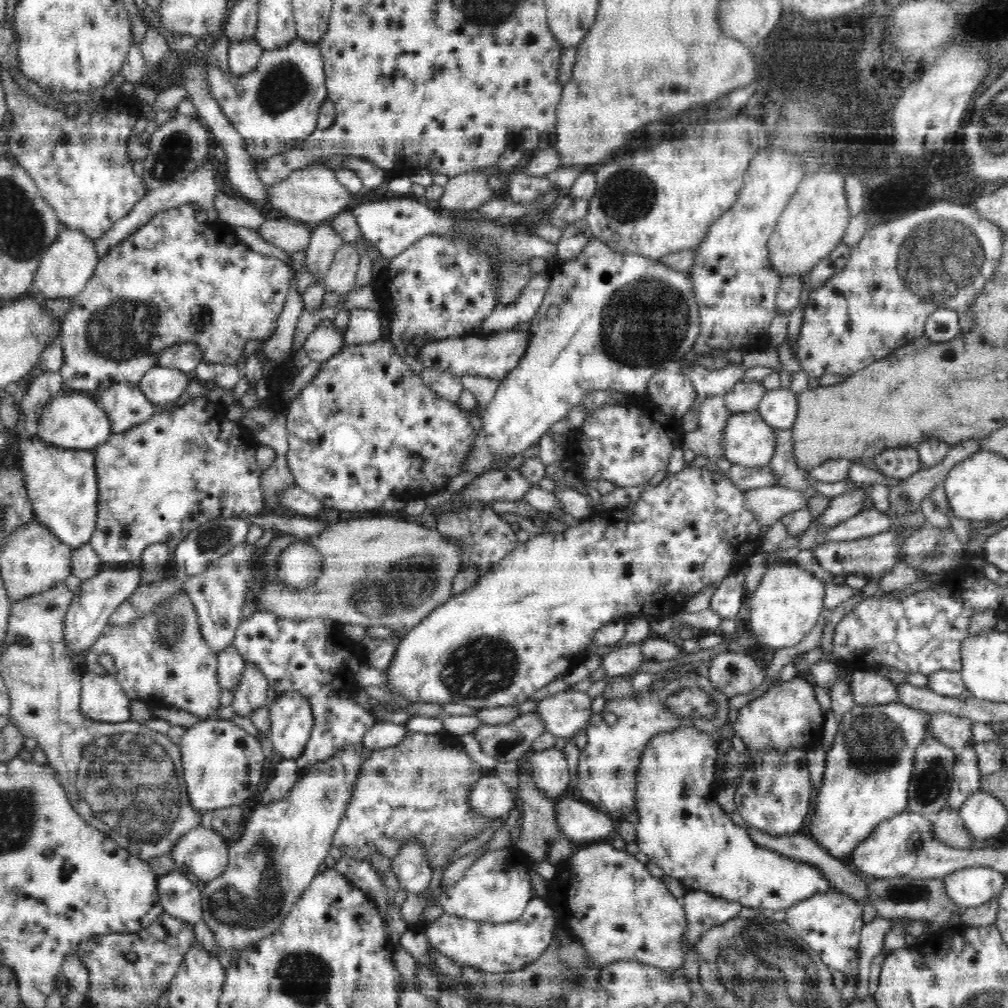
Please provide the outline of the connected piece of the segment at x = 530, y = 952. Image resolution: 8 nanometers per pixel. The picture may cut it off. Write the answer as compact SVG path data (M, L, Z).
M534 896L516 922L487 924L469 920L466 914L446 911L424 931L428 950L435 948L457 965L474 967L488 973L507 973L534 962L552 943L558 923L555 912L545 899Z

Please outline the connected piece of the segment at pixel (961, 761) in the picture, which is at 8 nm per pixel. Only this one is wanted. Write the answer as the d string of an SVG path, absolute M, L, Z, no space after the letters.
M971 739L957 751L954 781L946 801L948 809L959 809L968 797L981 788L984 774L979 769L974 744Z

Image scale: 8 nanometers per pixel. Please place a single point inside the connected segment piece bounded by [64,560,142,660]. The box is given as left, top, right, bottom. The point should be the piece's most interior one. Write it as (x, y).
(98, 596)

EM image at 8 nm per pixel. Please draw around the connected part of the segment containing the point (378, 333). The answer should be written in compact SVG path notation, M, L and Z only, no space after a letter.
M368 308L350 311L344 335L344 346L369 343L382 338L383 313Z

